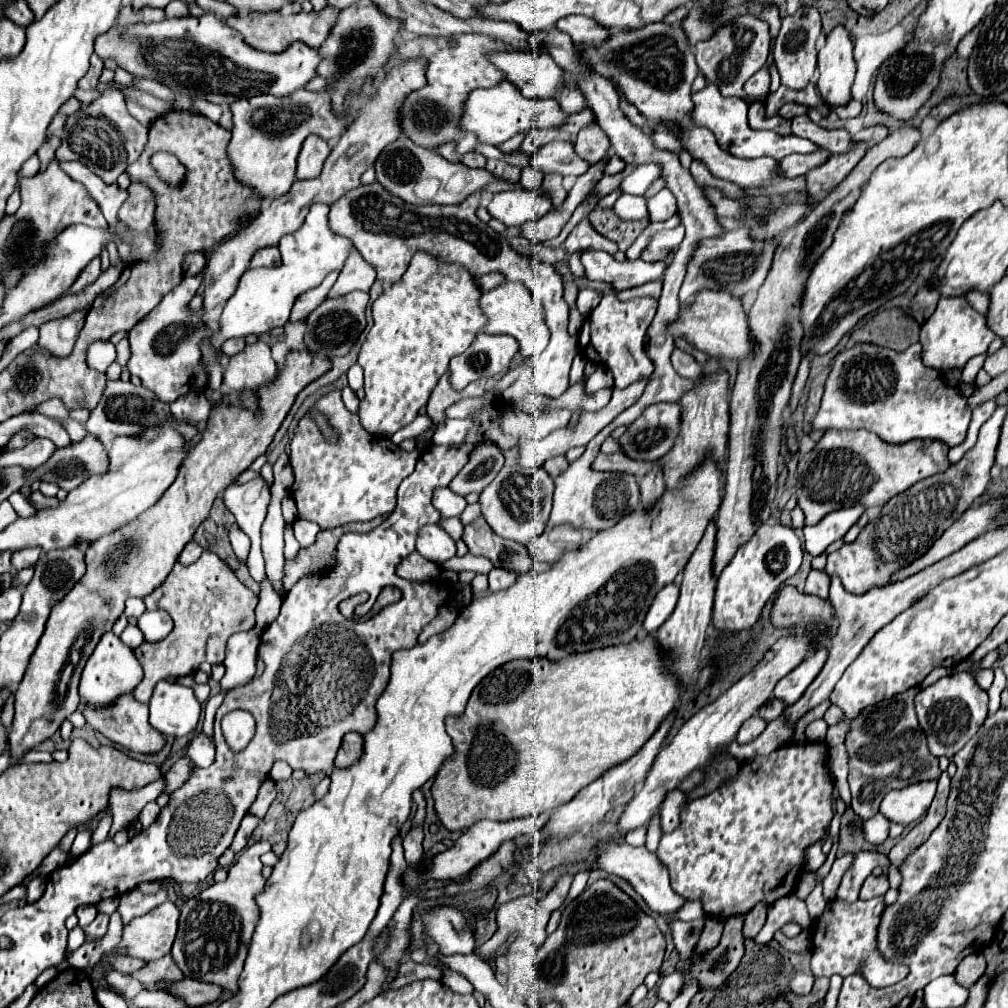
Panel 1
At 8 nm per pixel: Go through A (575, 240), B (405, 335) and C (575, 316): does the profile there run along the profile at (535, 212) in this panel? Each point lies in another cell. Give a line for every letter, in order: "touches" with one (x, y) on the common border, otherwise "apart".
A: apart
B: apart
C: apart

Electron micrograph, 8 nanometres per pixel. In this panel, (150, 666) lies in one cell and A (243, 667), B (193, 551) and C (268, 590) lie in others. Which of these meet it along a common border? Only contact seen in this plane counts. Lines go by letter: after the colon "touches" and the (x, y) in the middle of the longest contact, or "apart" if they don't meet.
A: touches (231, 635)
B: touches (192, 562)
C: touches (254, 611)

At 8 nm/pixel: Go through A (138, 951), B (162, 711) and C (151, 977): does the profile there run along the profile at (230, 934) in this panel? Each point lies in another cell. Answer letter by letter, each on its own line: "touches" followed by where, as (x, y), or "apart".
A: touches (176, 930)
B: apart
C: touches (177, 965)

